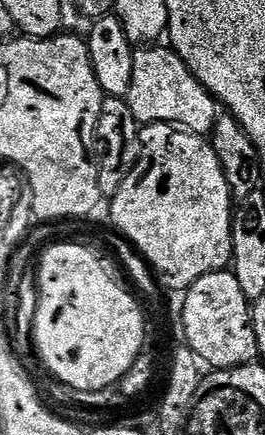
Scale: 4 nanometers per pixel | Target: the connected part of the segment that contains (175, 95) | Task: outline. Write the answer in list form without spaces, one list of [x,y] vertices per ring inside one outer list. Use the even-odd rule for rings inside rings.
[[[145,45],[134,50],[135,73],[131,75],[131,89],[127,96],[131,113],[135,113],[138,124],[172,123],[174,127],[182,128],[196,135],[208,136],[213,126],[217,124],[219,104],[205,86],[197,80],[195,73],[187,69],[183,57],[174,53],[168,45]]]

